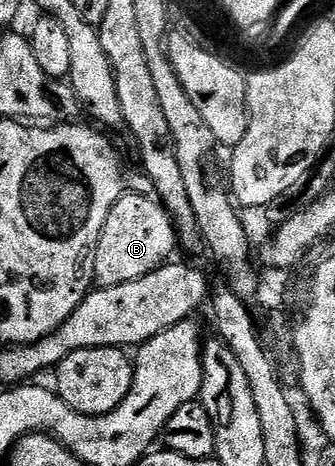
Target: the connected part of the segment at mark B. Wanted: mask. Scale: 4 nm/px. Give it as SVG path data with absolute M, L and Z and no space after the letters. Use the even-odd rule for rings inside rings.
M127 192L116 200L112 212L108 212L94 257L94 281L99 287L128 284L128 280L148 276L176 248L174 219L157 197L149 196Z

